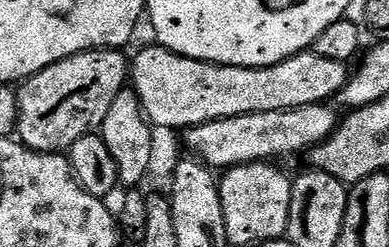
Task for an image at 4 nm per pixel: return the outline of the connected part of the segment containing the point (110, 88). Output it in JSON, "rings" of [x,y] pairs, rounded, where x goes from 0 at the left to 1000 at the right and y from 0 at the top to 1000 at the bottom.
{"rings":[[[244,194],[237,211],[201,211],[157,251],[136,251],[136,267],[116,267],[72,324],[57,328],[46,360],[49,494],[44,551],[57,583],[90,615],[134,623],[170,619],[198,575],[198,559],[231,551],[262,522],[270,462],[280,462],[280,429],[290,429],[290,397],[319,368],[332,324],[332,227],[303,194]]]}

